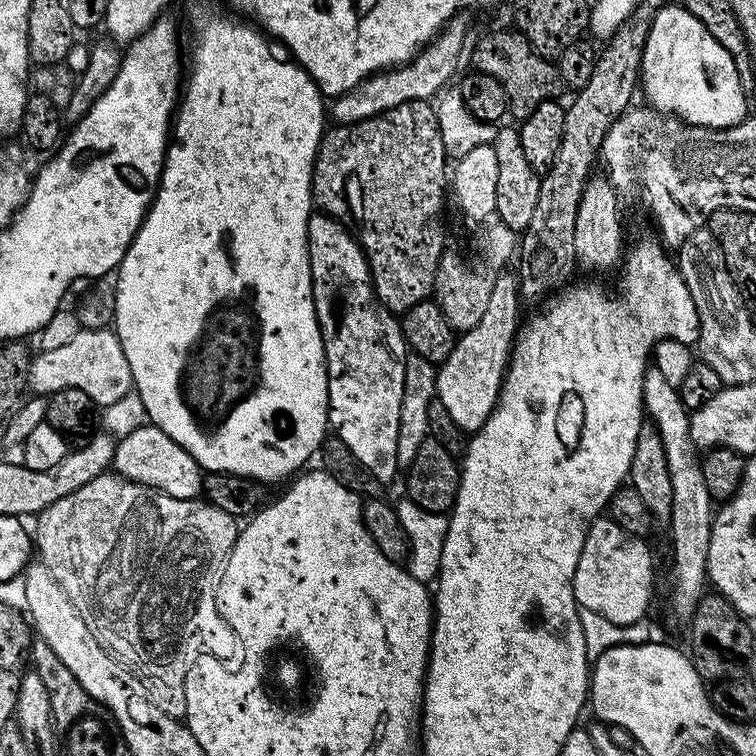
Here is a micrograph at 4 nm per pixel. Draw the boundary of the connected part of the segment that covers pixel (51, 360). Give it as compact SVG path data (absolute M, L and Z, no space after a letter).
M111 327L86 328L74 334L73 340L59 350L36 352L28 366L28 386L36 394L51 394L67 388L86 390L96 406L118 402L134 388L130 362L126 362L120 340Z

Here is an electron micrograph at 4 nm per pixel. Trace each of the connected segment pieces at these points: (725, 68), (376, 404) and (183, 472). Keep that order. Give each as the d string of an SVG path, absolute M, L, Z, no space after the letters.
M657 14L652 20L648 37L644 43L644 57L640 63L642 96L658 112L676 116L688 124L697 124L703 128L733 128L749 115L748 100L744 97L745 85L740 83L734 58L712 35L710 30L698 19L687 14L664 16Z
M323 214L309 216L308 257L312 271L312 301L316 307L316 321L320 323L320 333L324 343L324 361L328 367L328 422L331 431L339 440L346 442L350 454L354 454L354 458L358 458L358 462L375 480L380 481L381 485L388 486L398 471L398 418L402 414L402 386L404 385L404 357L406 355L400 321L393 313L387 310L382 311L382 305L376 298L376 291L372 289L372 275L368 269L368 260L364 256L364 251L360 249L359 242L344 225Z
M146 422L138 430L117 439L112 468L115 475L157 488L159 492L170 494L170 498L195 500L202 492L200 463L186 450L182 450L182 446L174 442L174 438L167 436L151 422Z

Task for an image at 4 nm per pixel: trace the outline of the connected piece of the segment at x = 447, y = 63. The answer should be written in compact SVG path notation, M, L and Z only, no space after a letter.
M457 14L445 24L440 35L425 44L413 60L368 76L361 84L354 86L346 94L335 97L330 104L330 116L336 124L357 124L366 118L374 118L394 106L402 106L415 100L431 101L439 97L449 87L448 84L457 75L458 54L462 51L463 40L470 36L467 15Z

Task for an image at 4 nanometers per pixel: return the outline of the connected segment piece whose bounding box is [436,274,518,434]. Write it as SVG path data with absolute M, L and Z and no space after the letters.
M502 274L496 279L494 290L490 290L490 306L482 322L457 339L454 350L450 350L450 358L439 365L436 374L436 399L442 402L442 406L446 406L450 418L454 418L454 422L458 422L466 434L477 432L484 425L500 397L500 386L504 382L504 373L518 331L518 280L515 275L512 276Z

